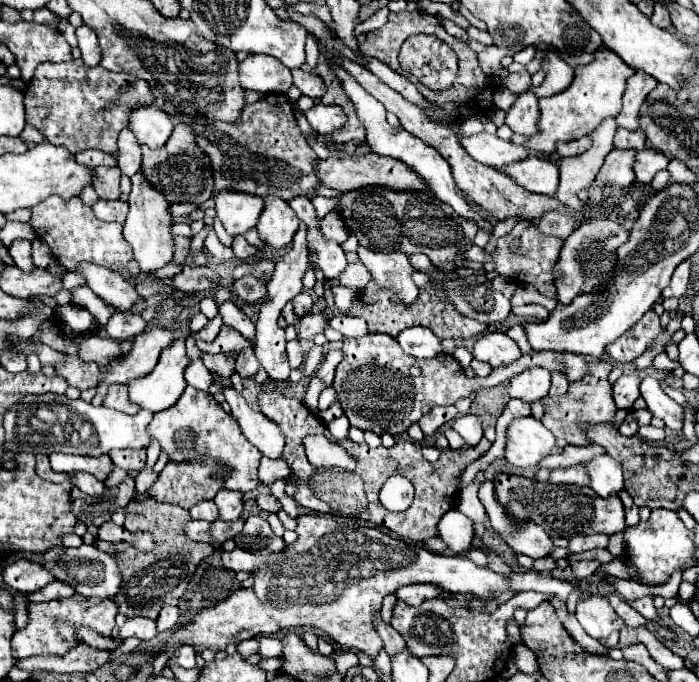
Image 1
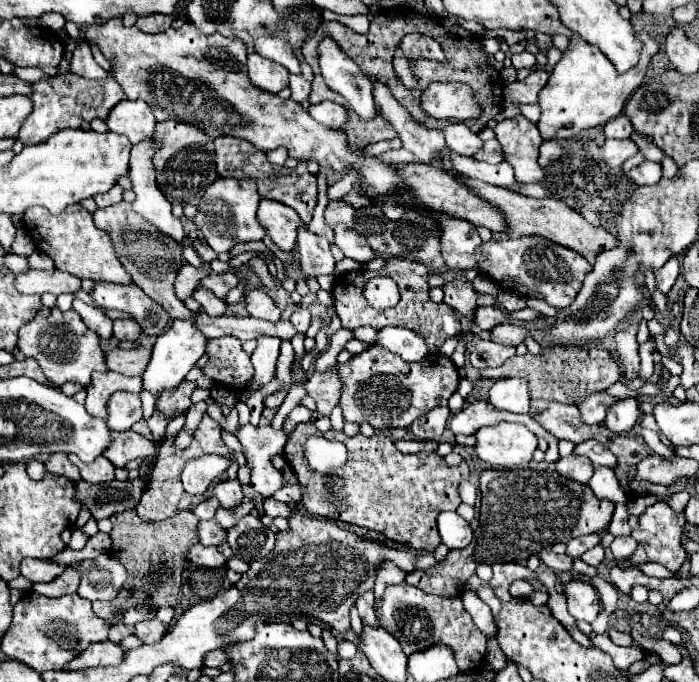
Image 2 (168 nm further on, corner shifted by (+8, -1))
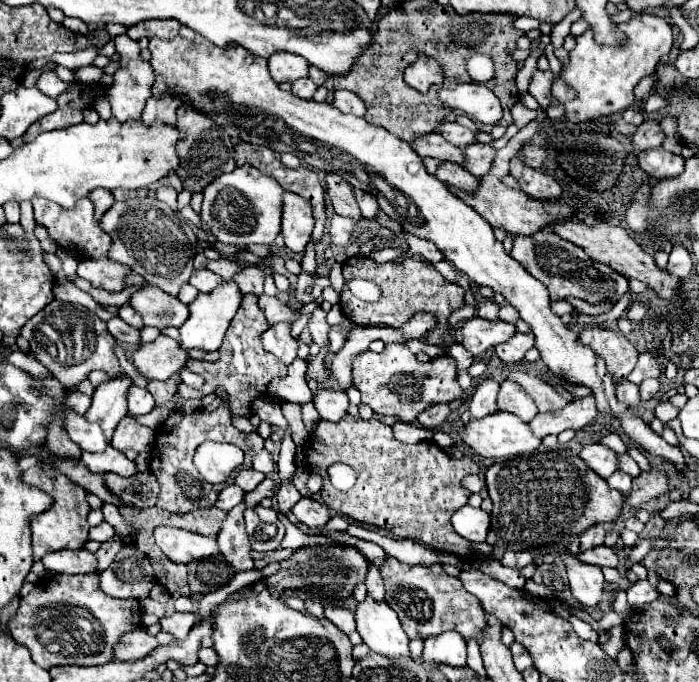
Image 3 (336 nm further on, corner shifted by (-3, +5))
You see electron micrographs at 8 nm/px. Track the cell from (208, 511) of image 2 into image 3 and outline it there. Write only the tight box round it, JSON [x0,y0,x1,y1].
[215,485,243,511]

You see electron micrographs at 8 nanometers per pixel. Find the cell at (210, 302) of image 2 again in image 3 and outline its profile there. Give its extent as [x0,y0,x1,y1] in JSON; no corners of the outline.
[191,269,221,293]

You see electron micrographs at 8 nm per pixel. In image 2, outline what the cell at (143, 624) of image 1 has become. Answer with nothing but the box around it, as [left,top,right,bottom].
[136,619,170,643]

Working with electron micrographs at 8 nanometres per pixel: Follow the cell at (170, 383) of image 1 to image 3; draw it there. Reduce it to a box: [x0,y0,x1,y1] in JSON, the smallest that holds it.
[179,281,243,353]

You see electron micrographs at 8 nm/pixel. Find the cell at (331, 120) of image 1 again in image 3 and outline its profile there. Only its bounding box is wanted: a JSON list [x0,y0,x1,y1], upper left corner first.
[331,91,365,117]

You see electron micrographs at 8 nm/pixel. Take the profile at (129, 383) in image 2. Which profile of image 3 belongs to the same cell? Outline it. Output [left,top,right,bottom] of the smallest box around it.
[85,375,133,441]

